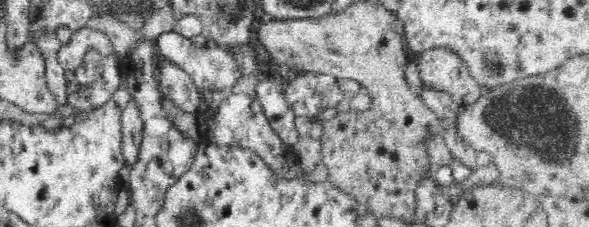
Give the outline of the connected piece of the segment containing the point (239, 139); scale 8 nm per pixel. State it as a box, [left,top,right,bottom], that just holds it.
[198,44,300,177]

